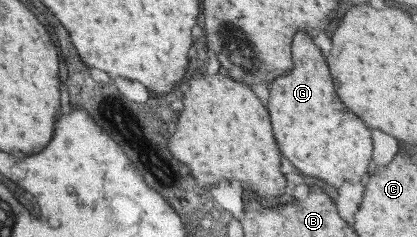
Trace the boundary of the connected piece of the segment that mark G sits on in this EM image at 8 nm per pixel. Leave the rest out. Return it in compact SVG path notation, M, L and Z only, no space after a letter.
M297 33L293 39L293 61L295 69L275 79L269 87L269 115L281 155L303 175L321 179L335 189L345 181L358 183L369 173L367 167L371 165L373 149L371 131L341 105L323 55L305 33Z

